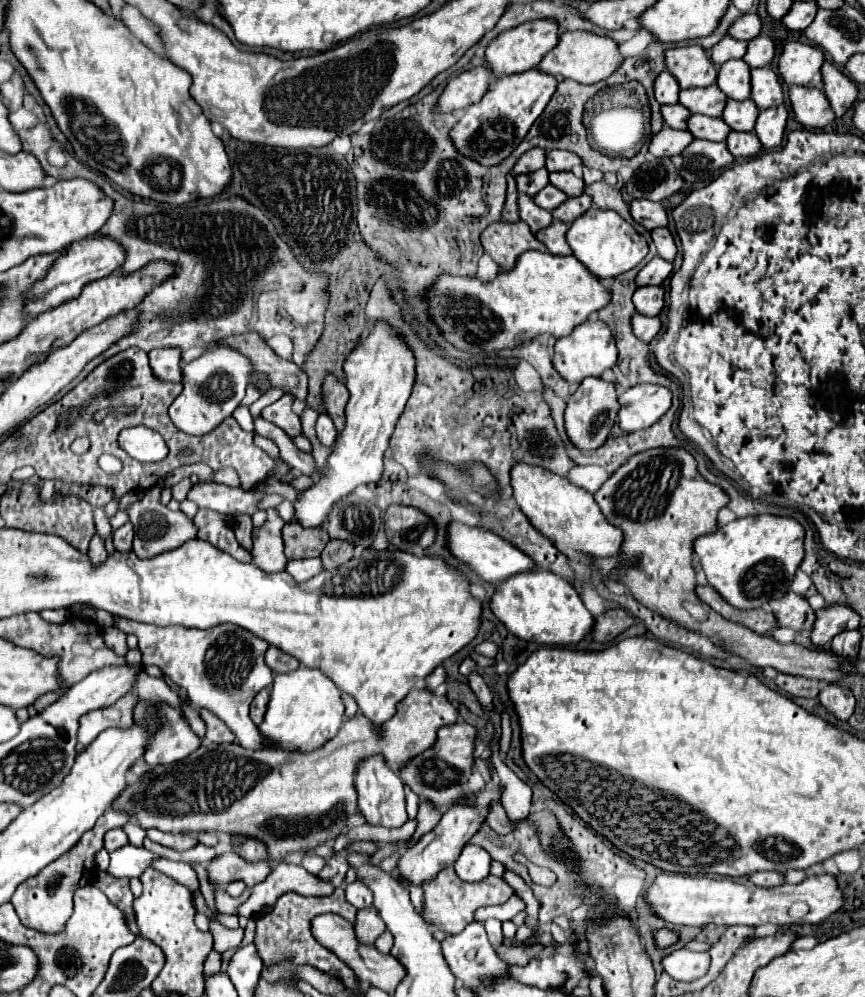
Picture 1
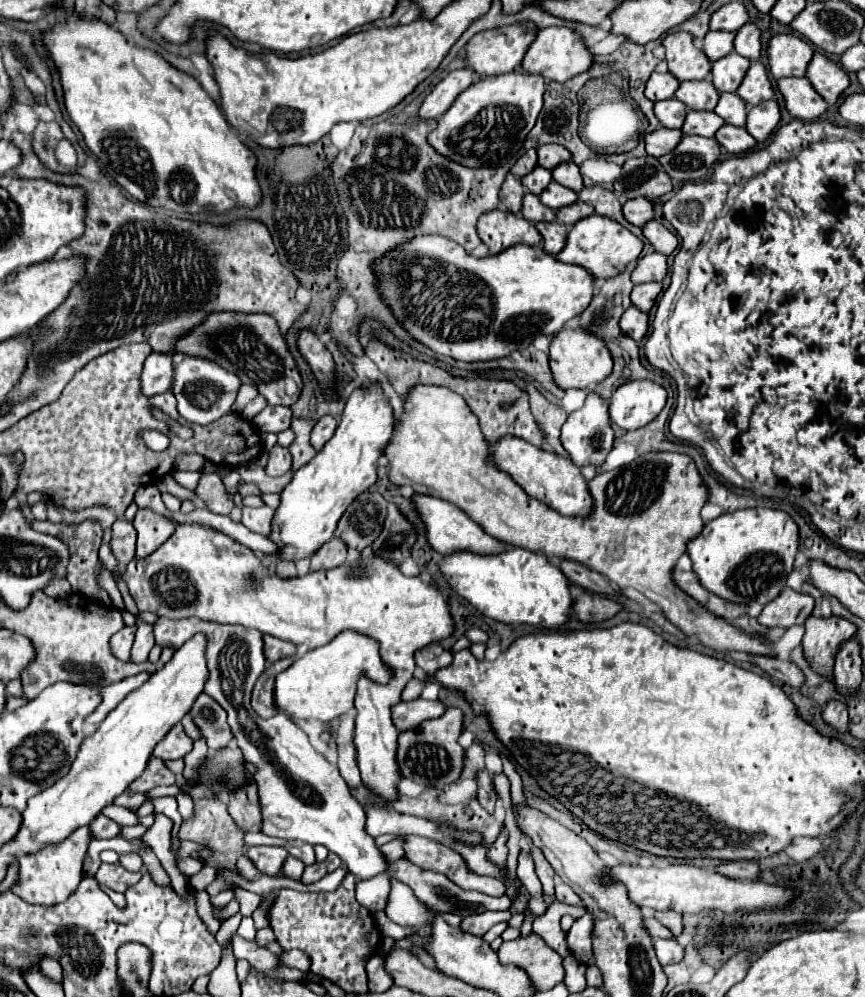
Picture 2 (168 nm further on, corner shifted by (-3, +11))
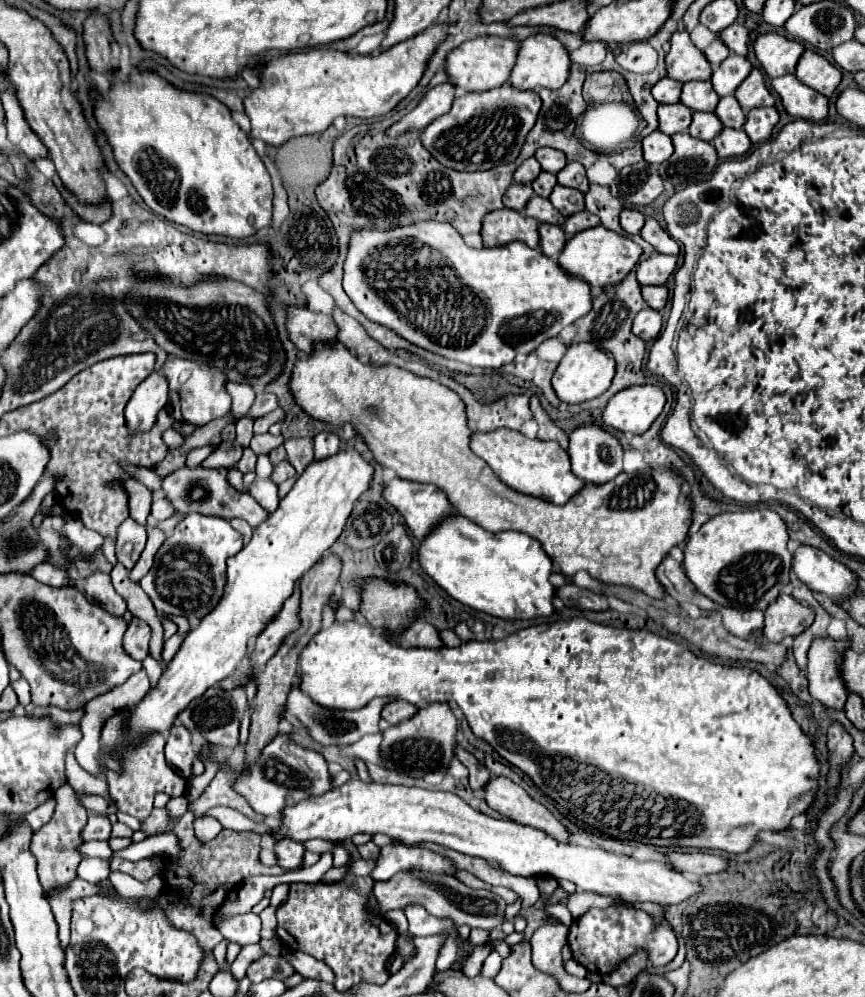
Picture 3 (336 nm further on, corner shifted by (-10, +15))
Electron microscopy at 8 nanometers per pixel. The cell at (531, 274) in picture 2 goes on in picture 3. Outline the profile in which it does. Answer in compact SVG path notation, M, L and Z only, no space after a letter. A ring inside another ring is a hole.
M418 220L418 222L412 222L408 226L398 226L398 228L386 230L386 232L356 228L350 234L348 256L344 260L344 290L350 296L350 300L354 302L354 306L370 322L394 330L398 336L402 336L410 344L416 344L416 346L420 346L428 352L434 352L434 354L440 354L448 360L464 362L468 366L476 366L476 368L500 368L504 364L510 364L516 358L516 354L526 356L526 354L534 352L544 340L558 336L564 326L574 324L578 318L588 314L588 310L592 308L592 298L590 298L588 284L584 284L582 280L572 280L572 276L566 276L566 272L552 258L546 258L540 250L532 250L532 248L528 248L526 244L520 244L520 242L512 242L512 244L506 244L502 248L496 246L496 248L476 250L476 248L466 246L466 242L456 232L456 228L452 228L446 222L436 222L436 220Z

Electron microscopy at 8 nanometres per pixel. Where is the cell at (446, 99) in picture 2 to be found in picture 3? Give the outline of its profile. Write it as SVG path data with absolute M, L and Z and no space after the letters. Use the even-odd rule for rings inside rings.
M448 82L434 86L432 90L428 90L424 94L424 98L418 102L418 106L408 112L406 116L402 116L398 122L394 122L386 134L388 136L400 136L404 132L420 132L422 128L426 128L432 120L436 120L438 116L442 116L444 112L448 112L448 108L452 106L454 100L454 90Z

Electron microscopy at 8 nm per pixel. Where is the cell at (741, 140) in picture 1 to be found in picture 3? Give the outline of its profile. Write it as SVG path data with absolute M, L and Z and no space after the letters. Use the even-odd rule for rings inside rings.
M724 128L714 140L712 140L714 148L716 148L716 154L720 160L726 160L726 158L736 158L736 156L744 156L752 142L748 140L746 132L744 130L730 130L730 128Z

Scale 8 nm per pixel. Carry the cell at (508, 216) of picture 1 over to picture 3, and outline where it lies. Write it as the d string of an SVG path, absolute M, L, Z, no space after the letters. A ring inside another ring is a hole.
M512 184L508 188L508 192L504 194L504 206L516 210L516 212L522 212L524 206L528 204L528 200L534 196L534 190L532 186L526 186L526 184Z

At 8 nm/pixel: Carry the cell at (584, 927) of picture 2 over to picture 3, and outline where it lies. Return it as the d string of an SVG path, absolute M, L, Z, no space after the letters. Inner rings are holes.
M610 906L604 910L588 910L584 916L572 922L568 942L574 954L574 960L582 964L588 972L610 974L618 968L620 962L628 960L638 950L648 954L652 966L666 966L678 954L678 938L668 920L660 920L654 924L654 918L644 910L626 908L626 906Z

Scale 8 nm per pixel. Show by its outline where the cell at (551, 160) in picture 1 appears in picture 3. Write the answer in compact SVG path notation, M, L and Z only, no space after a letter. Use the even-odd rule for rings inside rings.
M538 148L538 152L534 154L534 158L540 162L540 166L542 166L544 172L552 172L552 174L558 174L566 166L566 156L560 150Z

